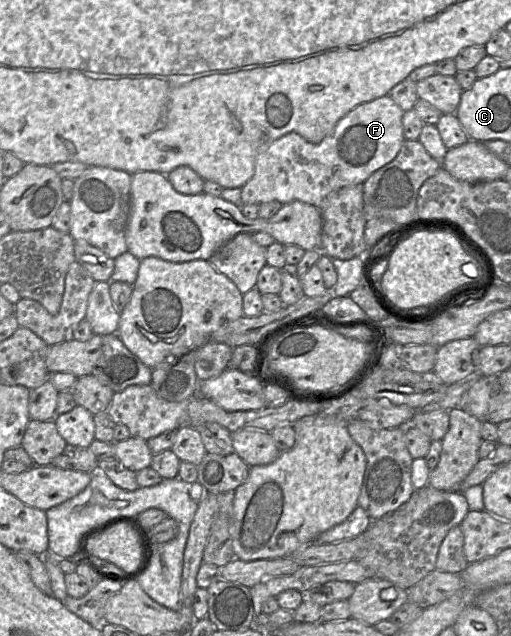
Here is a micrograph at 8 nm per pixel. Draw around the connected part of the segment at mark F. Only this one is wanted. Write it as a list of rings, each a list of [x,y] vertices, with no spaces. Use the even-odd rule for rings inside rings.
[[[389,95],[363,103],[339,120],[331,134],[320,143],[306,141],[299,134],[291,132],[271,143],[255,159],[254,174],[241,188],[242,204],[261,204],[278,201],[288,204],[293,201],[308,203],[317,208],[323,207],[325,200],[338,190],[363,184],[372,173],[390,163],[399,153],[403,135],[402,117],[404,111]]]

